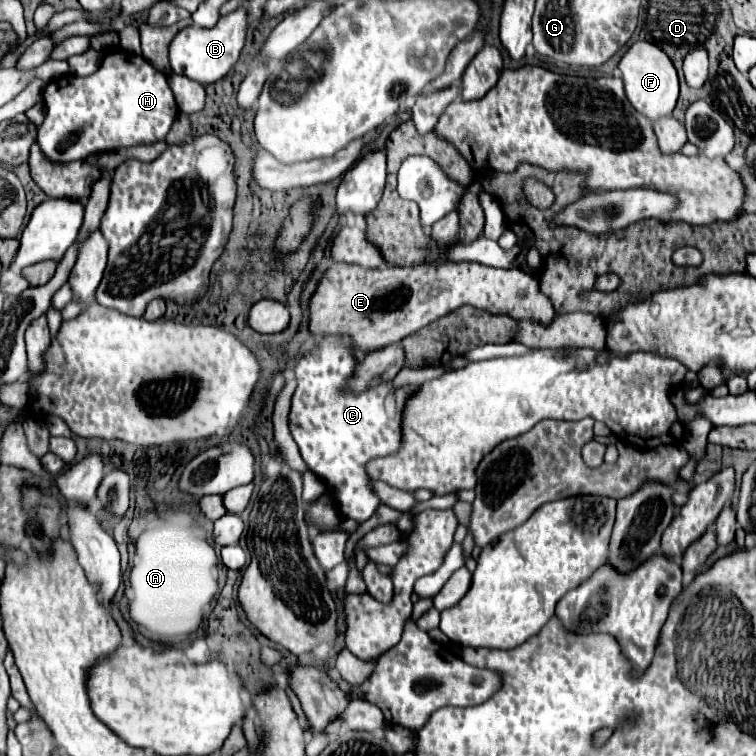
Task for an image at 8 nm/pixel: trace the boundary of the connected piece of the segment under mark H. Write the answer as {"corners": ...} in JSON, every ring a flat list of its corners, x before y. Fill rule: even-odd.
{"corners":[[113,50,99,70,89,76,65,74,45,86,45,120,37,142,43,154,53,162,83,160,91,152,109,152,135,144,153,144,163,140,177,114,177,104,167,76,155,70,143,56]]}

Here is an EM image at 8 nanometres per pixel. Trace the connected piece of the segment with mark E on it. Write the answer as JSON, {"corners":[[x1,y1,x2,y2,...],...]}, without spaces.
{"corners":[[331,262,309,298,309,330,313,336,347,334,351,346,355,346,355,350,359,348,359,354,369,354,393,342,401,342,405,336,463,304,491,314,549,322,555,318,555,310,551,300,541,293,537,278,518,267,495,269,479,262,445,262,441,266,419,264,411,268,391,266,371,270,355,264]]}

